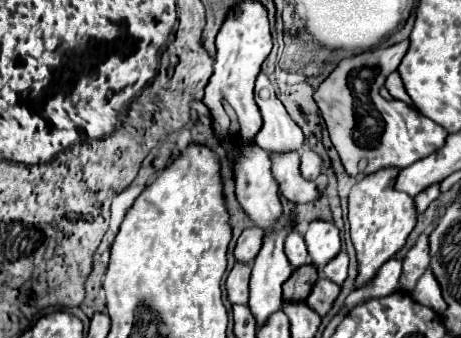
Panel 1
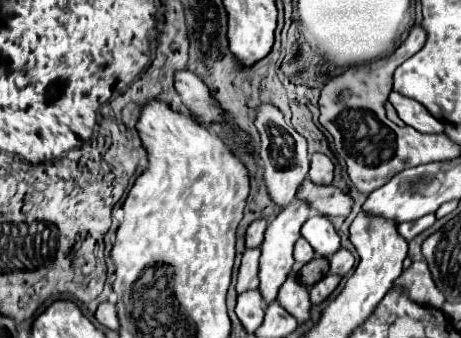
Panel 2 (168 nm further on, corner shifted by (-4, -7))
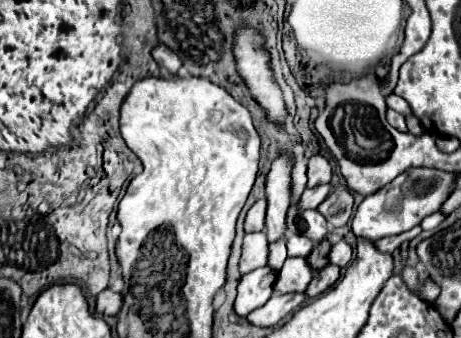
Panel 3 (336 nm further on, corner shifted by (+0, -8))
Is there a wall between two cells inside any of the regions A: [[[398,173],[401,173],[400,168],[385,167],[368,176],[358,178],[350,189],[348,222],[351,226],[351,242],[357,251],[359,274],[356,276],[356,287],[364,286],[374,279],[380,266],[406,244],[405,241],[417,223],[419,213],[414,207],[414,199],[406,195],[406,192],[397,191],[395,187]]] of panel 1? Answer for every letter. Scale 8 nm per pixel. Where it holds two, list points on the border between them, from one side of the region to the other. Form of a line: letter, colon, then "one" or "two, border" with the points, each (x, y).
A: one

